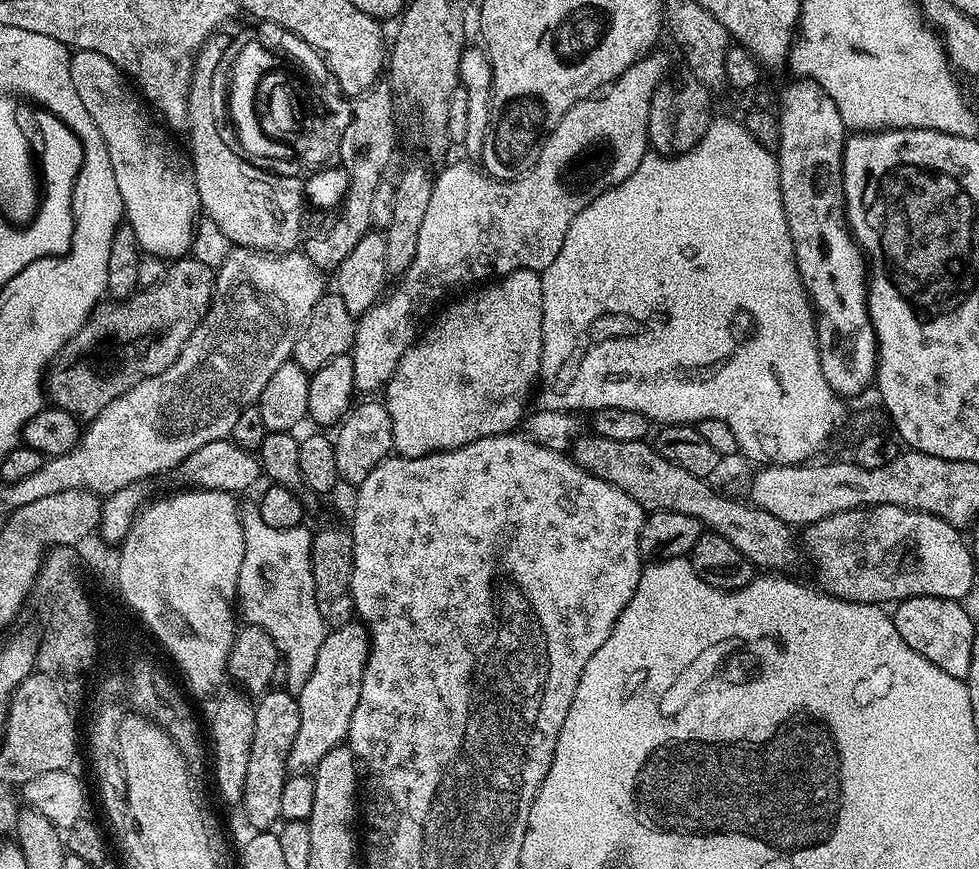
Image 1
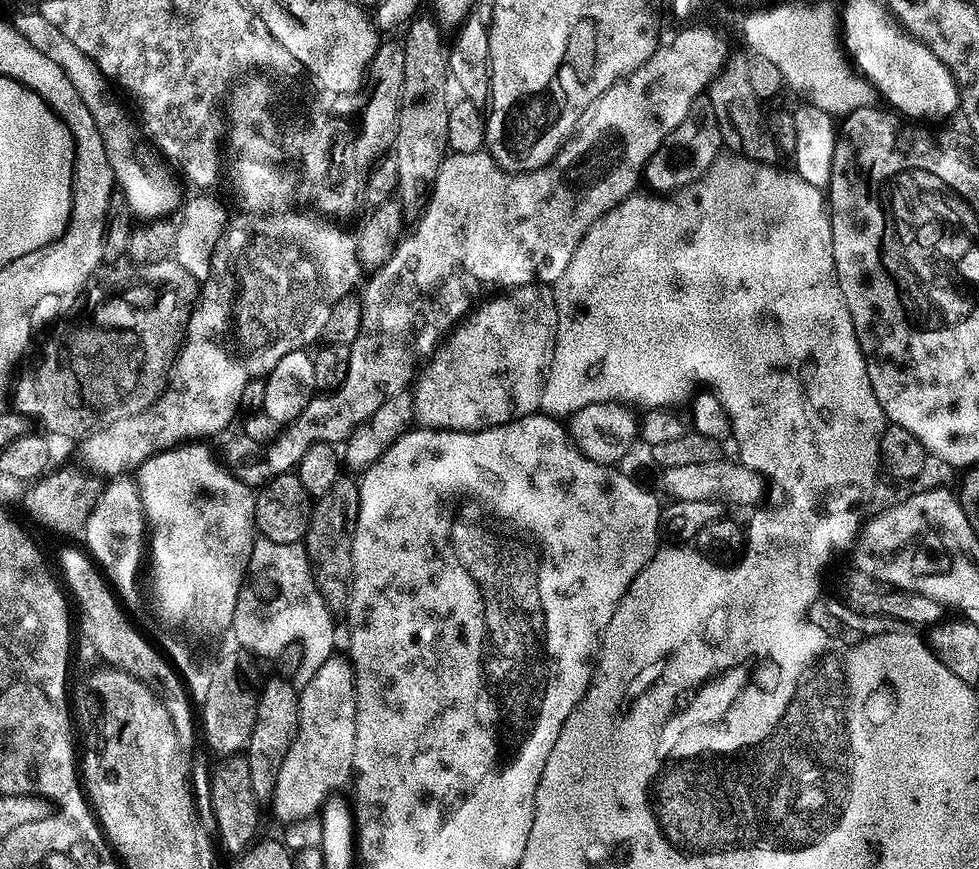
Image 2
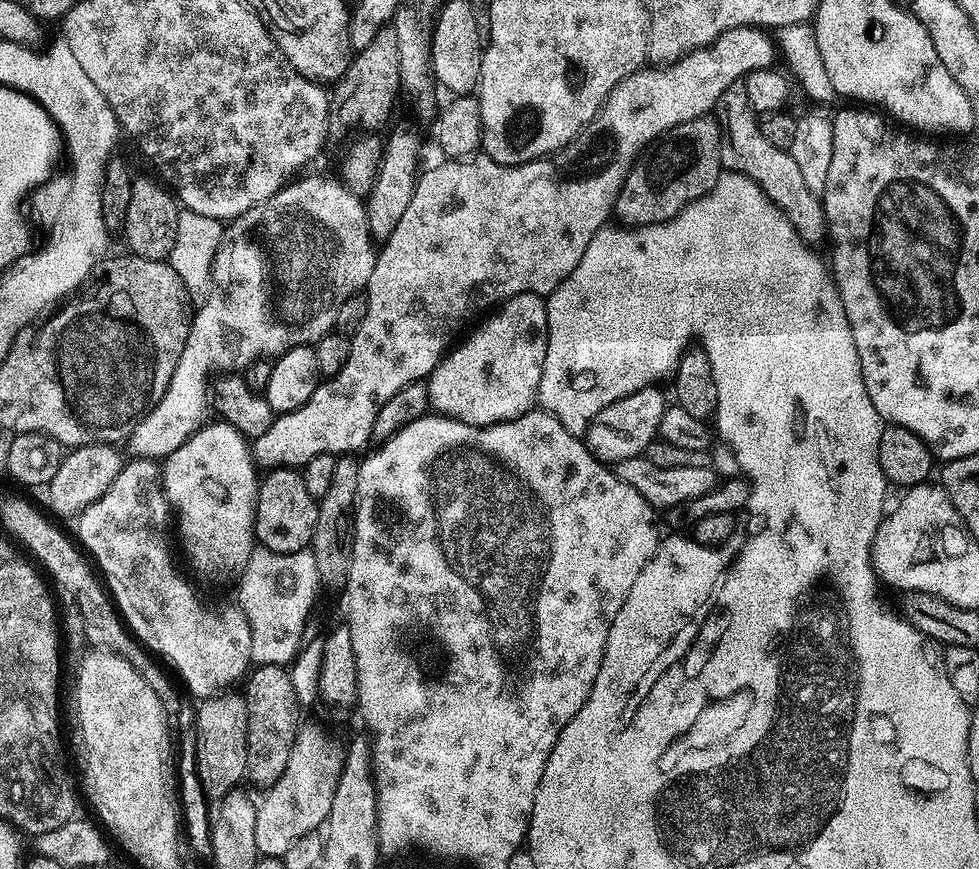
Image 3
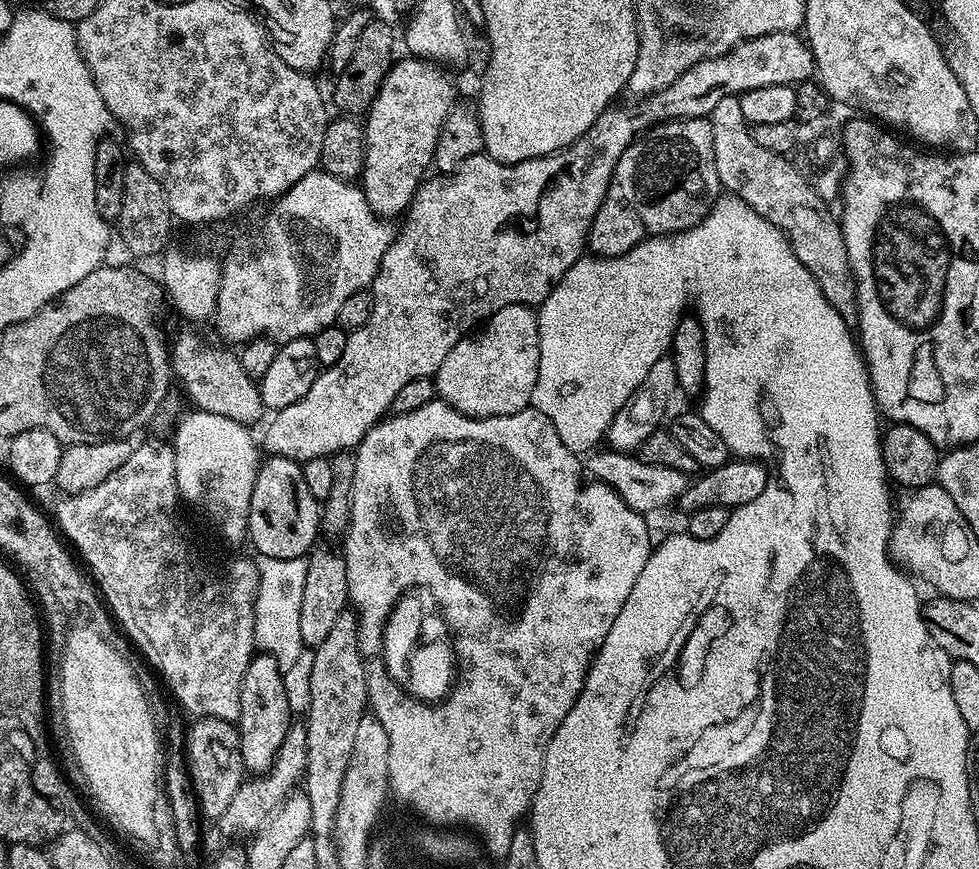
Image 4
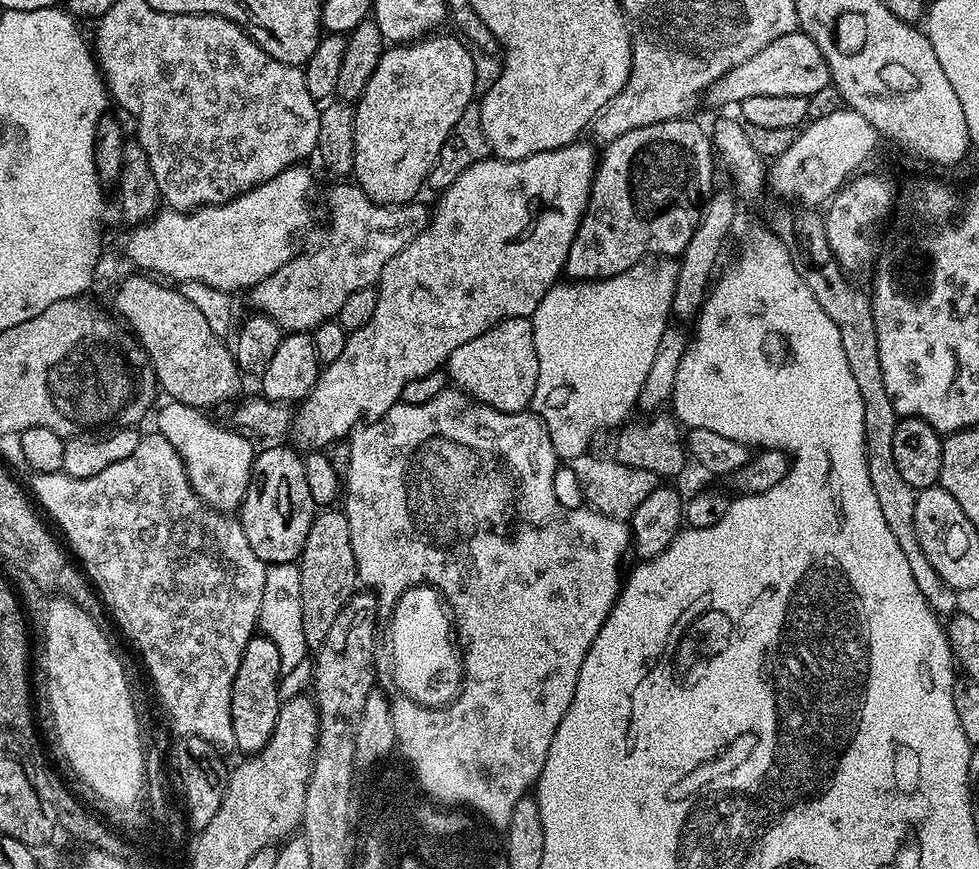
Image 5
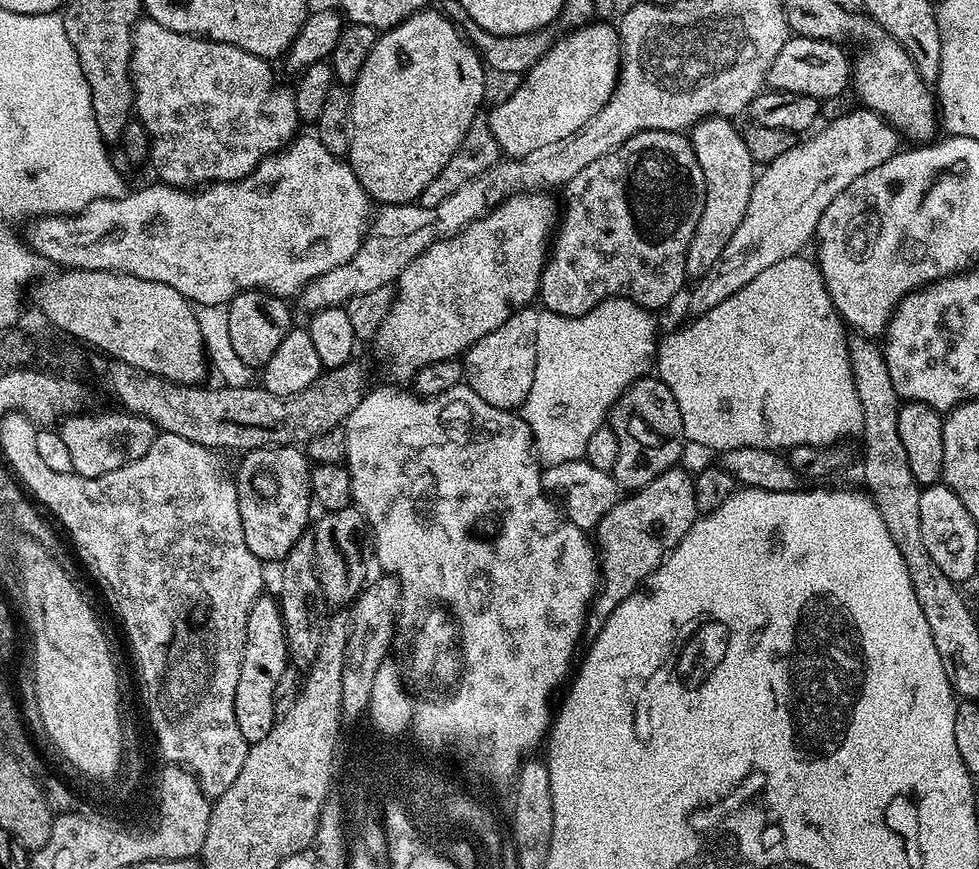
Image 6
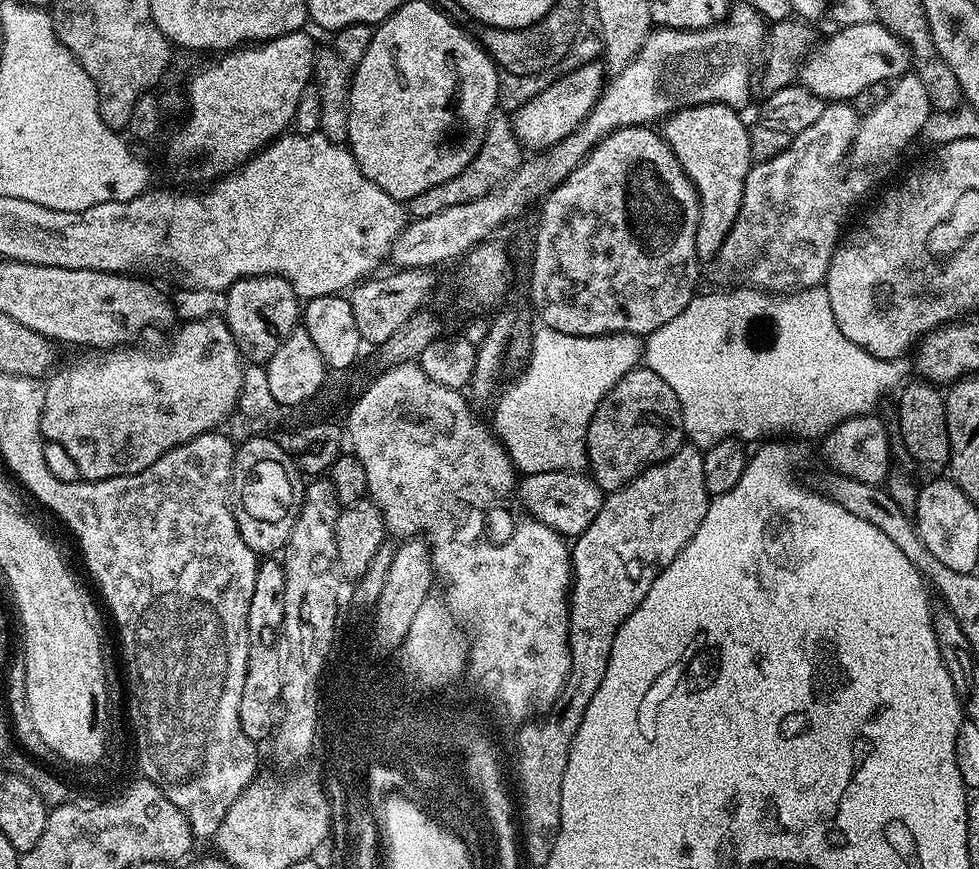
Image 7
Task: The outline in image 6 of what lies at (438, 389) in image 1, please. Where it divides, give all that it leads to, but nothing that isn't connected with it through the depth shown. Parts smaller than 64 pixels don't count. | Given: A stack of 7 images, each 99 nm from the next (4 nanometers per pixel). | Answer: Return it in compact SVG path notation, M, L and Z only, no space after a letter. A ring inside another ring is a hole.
M529 306L506 318L498 330L490 330L490 334L474 342L462 357L467 387L472 388L478 398L490 402L490 406L519 409L526 402L526 394L530 394L530 386L534 386L540 317L540 312L534 309Z

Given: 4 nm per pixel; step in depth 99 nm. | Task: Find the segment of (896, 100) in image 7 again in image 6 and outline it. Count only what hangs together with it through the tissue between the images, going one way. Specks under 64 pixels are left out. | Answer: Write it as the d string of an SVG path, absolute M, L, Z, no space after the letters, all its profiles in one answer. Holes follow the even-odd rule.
M865 108L857 109L834 119L824 128L822 126L817 129L805 137L806 140L797 141L797 144L790 150L786 150L781 157L776 158L759 171L756 182L751 188L750 203L741 225L730 238L729 245L722 250L721 257L714 262L713 266L710 266L704 276L695 281L696 286L693 288L686 306L690 314L689 317L707 315L726 298L740 292L742 286L748 285L758 274L762 274L763 270L774 266L775 262L799 255L804 250L803 247L808 242L810 244L815 237L818 220L830 202L846 186L850 186L855 178L866 174L867 170L880 166L899 149L898 138L900 139L900 136L897 129L893 128L884 117L876 112Z

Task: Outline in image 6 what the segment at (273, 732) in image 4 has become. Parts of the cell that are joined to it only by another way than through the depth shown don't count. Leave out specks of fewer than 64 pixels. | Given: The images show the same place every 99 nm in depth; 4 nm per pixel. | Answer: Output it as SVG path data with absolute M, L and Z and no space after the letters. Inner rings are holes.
M261 594L256 599L254 606L250 606L250 618L246 618L246 646L242 654L242 666L238 674L238 690L234 694L234 718L238 722L238 730L242 730L242 738L246 742L262 742L266 734L276 724L278 708L276 712L276 680L284 676L284 671L290 667L290 653L288 651L288 635L284 629L284 616L280 613L280 606L275 595Z

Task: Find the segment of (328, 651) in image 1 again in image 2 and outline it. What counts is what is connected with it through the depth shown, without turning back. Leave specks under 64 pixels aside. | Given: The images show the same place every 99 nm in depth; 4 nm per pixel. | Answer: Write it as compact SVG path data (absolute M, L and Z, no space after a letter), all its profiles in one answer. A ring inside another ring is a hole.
M334 654L322 666L318 666L318 674L310 678L310 682L302 689L302 711L298 722L298 734L282 762L282 770L278 770L278 782L274 786L274 794L270 807L283 822L302 822L312 818L324 807L325 800L344 783L353 779L352 763L354 762L355 734L355 702L356 688L353 676L352 661L343 655Z

